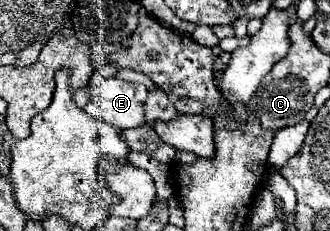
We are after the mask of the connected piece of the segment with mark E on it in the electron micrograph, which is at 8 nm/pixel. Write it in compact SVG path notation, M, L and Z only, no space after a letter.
M94 72L88 80L88 104L84 110L92 118L106 120L118 130L136 128L144 124L144 102L148 96L146 86L118 80L116 76L104 78Z

